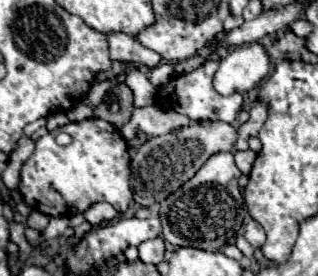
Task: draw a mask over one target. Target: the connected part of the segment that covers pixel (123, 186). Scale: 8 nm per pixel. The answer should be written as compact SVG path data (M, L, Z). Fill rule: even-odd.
M84 119L80 123L68 123L60 129L56 129L54 133L46 133L44 137L40 137L36 141L36 149L30 155L30 159L22 165L22 173L20 173L20 193L24 197L24 201L40 211L46 213L50 217L56 215L76 215L76 213L84 213L90 205L106 201L110 203L118 213L126 213L130 201L132 201L132 191L130 191L130 155L128 155L128 145L124 141L124 137L120 135L120 131L102 121L102 119ZM56 133L68 133L72 137L70 145L58 145L56 143Z

